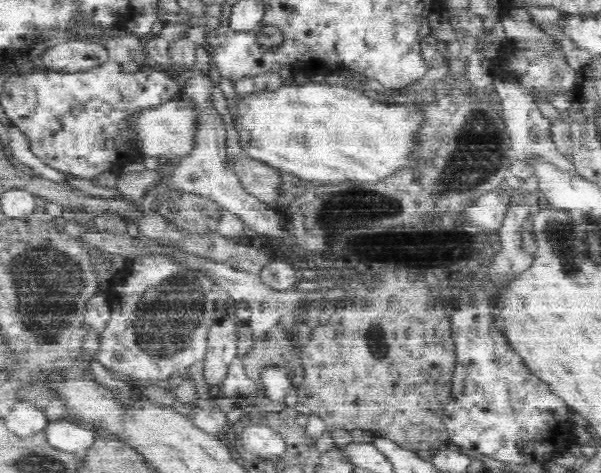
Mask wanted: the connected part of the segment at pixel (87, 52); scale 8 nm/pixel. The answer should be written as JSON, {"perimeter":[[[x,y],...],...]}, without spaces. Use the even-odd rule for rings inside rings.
{"perimeter":[[[71,40],[56,43],[42,54],[43,68],[55,71],[83,71],[110,59],[105,45]]]}

